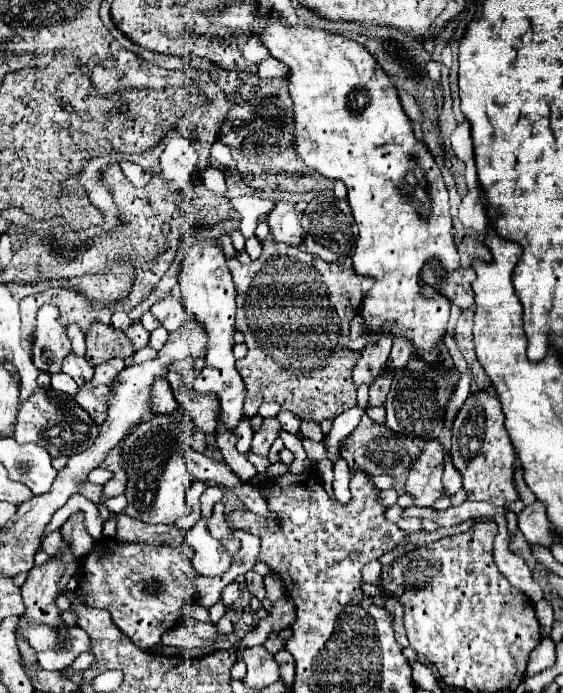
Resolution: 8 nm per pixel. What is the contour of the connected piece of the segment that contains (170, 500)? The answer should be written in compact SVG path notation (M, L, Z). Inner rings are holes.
M179 405L179 409L171 415L157 415L147 423L139 423L135 431L131 431L121 441L125 471L129 475L125 491L129 503L123 509L123 515L141 519L145 523L173 525L179 517L189 513L189 505L185 503L185 491L189 489L193 479L185 465L185 453L189 449L187 445L189 433L183 429L183 423L187 419L189 413Z

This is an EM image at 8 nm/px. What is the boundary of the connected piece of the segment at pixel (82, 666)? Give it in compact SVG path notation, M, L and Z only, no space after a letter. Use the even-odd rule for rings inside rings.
M83 653L83 655L79 655L73 663L71 663L71 671L85 671L85 669L89 669L91 665L95 663L95 657L91 655L91 653Z

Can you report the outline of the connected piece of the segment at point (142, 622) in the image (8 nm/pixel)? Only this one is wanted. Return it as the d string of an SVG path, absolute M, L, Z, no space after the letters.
M115 539L95 541L91 553L81 561L83 579L79 589L85 595L85 605L107 609L113 623L137 647L151 651L161 643L161 635L177 625L183 617L183 607L189 603L193 571L193 549L189 545L145 545L121 543Z

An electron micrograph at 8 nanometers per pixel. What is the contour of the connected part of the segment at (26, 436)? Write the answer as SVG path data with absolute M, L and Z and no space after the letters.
M39 389L27 401L23 401L13 433L17 443L37 443L39 447L47 449L51 457L77 455L77 451L85 451L85 447L91 447L97 435L99 435L99 427L75 403L75 399L55 389Z

